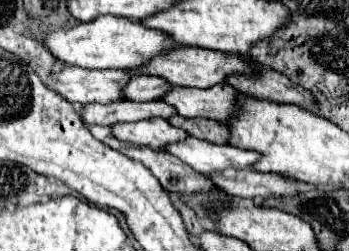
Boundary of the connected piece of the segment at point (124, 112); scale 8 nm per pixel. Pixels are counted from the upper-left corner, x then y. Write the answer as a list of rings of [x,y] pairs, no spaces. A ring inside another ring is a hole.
[[[122,101],[122,103],[110,103],[110,105],[86,105],[82,109],[82,119],[84,123],[96,123],[102,127],[114,125],[114,123],[124,123],[124,121],[144,121],[144,119],[170,119],[178,111],[168,105],[166,101],[146,101],[146,103],[136,103],[136,101]]]

